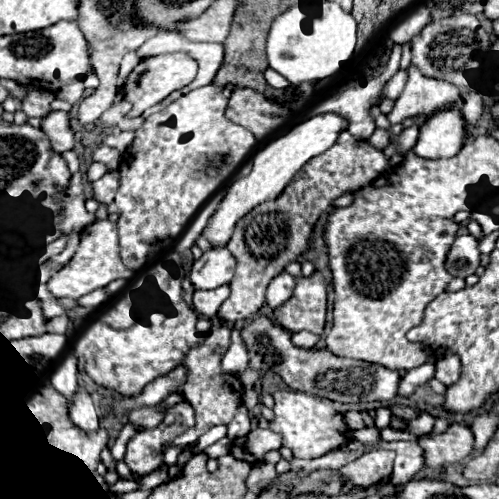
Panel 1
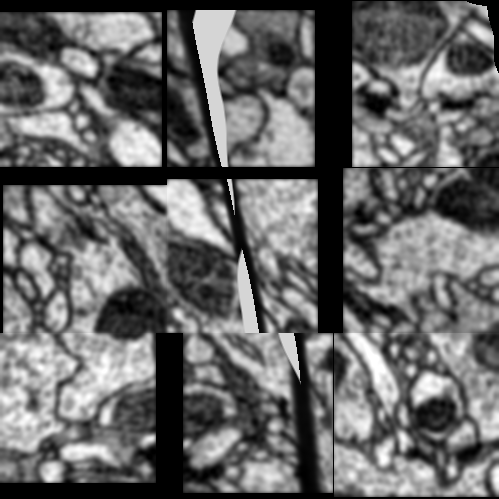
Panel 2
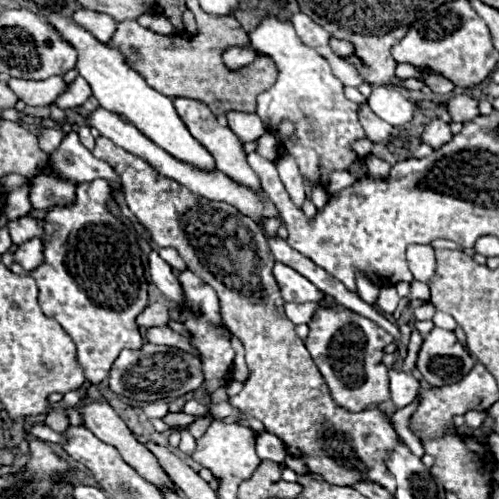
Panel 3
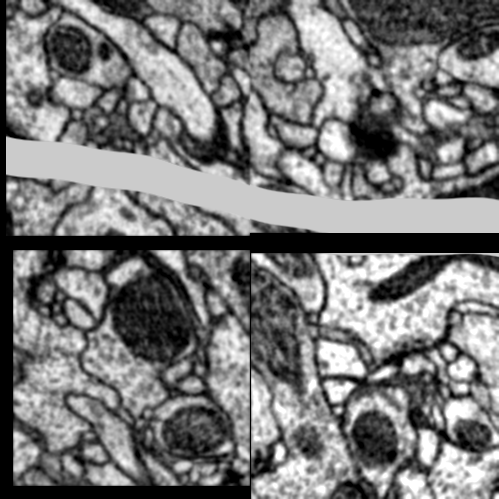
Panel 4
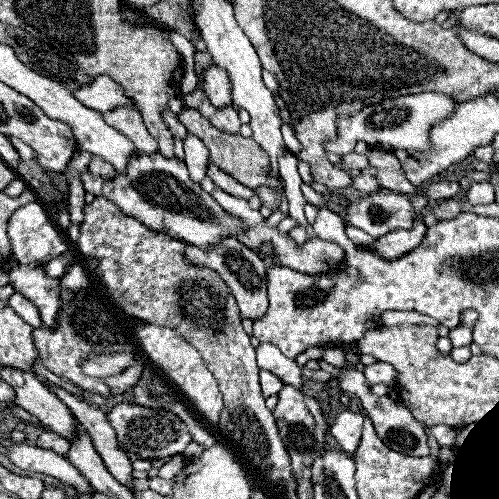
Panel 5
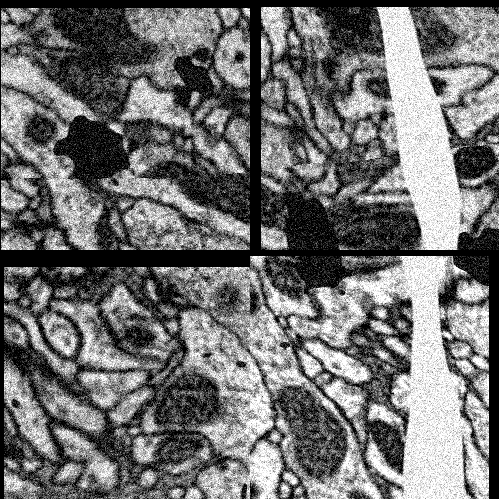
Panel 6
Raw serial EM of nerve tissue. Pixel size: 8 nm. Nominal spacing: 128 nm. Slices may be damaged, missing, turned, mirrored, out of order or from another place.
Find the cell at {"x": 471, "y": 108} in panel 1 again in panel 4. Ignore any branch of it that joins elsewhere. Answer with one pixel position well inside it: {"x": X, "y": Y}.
{"x": 137, "y": 90}

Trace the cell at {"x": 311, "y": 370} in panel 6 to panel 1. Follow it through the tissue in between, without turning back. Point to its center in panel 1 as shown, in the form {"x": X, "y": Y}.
{"x": 206, "y": 303}

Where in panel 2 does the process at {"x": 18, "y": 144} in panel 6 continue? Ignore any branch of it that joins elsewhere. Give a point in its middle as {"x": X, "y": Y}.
{"x": 18, "y": 83}

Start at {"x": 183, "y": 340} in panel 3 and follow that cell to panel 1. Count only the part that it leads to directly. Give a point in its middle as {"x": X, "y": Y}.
{"x": 303, "y": 340}

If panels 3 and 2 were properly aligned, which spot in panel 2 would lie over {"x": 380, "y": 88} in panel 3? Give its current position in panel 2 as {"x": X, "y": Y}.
{"x": 394, "y": 131}

